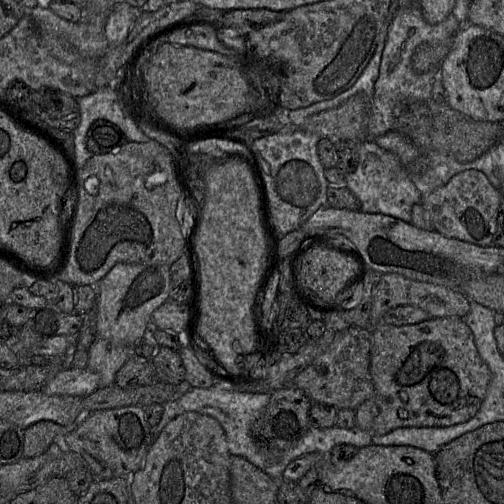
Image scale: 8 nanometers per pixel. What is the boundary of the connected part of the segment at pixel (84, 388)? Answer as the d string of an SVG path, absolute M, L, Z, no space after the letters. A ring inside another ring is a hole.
M65 367L41 390L49 395L69 395L84 398L99 388L100 377L88 368Z

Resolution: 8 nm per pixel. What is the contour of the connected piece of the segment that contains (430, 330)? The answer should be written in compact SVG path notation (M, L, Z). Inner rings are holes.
M436 317L412 324L380 324L372 333L370 375L378 414L370 432L384 435L402 427L447 427L464 423L478 411L490 383L490 371L480 357L471 329L460 317Z

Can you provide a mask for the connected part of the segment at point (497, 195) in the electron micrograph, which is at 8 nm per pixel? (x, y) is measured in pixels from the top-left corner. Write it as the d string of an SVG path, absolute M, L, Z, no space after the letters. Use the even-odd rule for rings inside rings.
M469 169L456 174L446 185L429 195L422 195L420 204L429 214L434 231L449 238L488 247L494 245L496 214L501 198L501 192L482 171Z

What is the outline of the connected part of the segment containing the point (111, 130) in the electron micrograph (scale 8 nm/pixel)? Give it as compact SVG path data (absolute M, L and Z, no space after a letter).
M106 119L94 121L87 133L87 147L92 154L117 152L127 142L122 129Z

